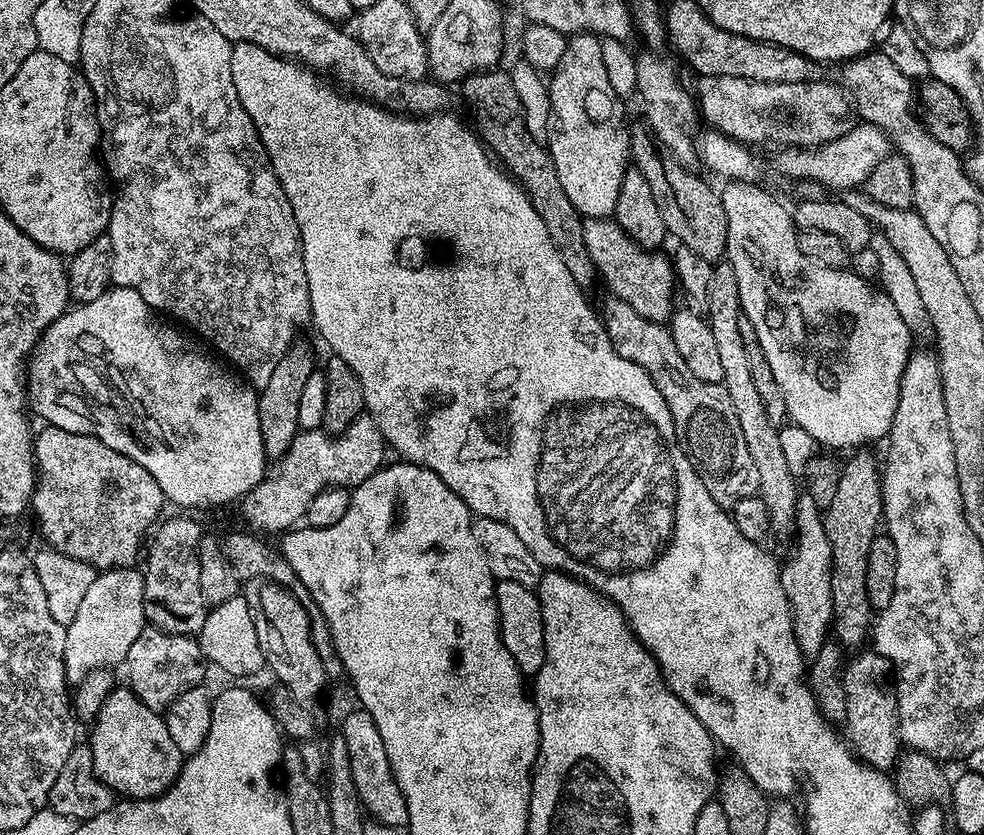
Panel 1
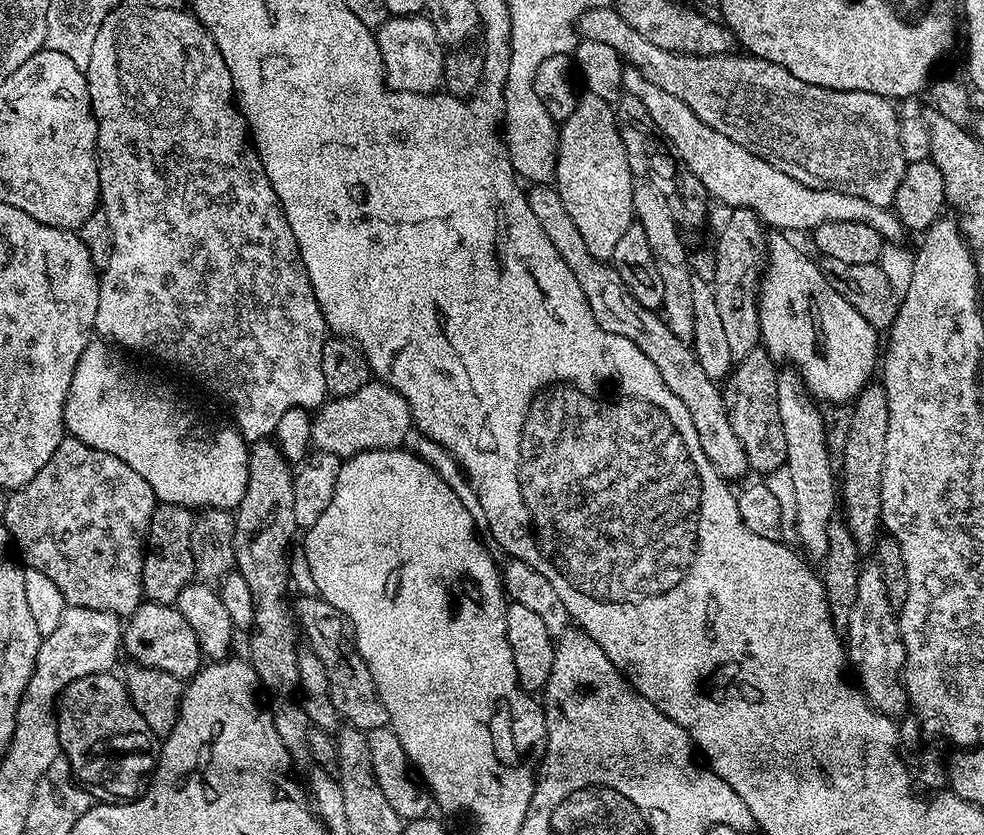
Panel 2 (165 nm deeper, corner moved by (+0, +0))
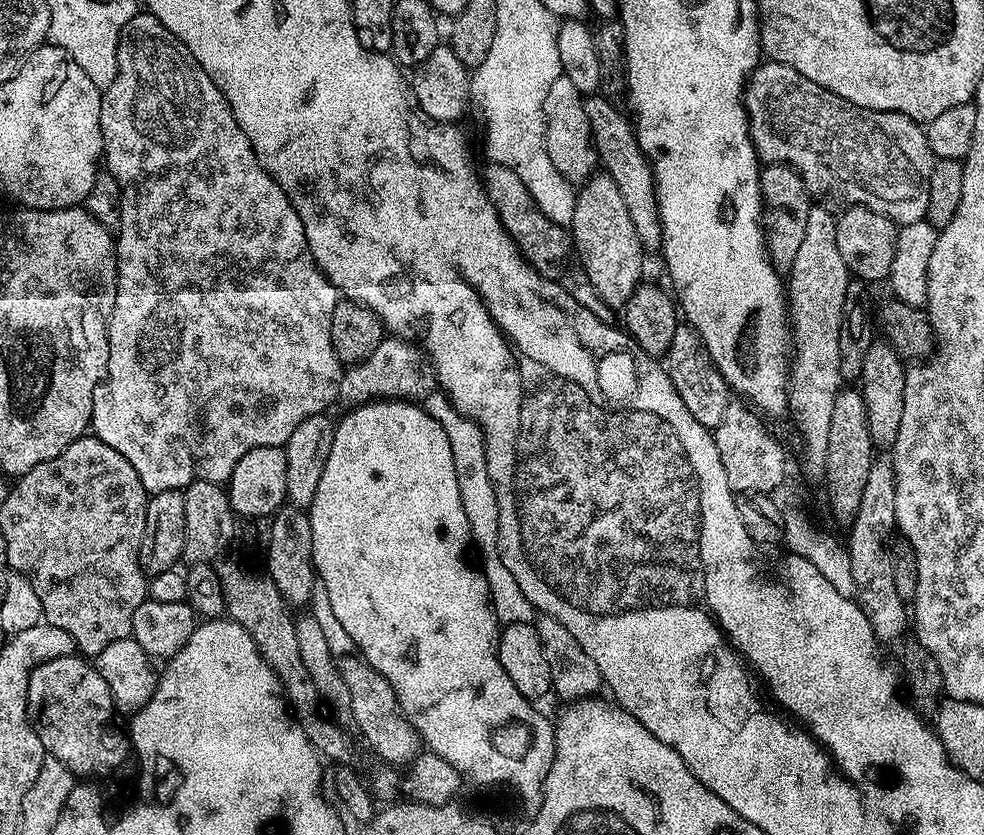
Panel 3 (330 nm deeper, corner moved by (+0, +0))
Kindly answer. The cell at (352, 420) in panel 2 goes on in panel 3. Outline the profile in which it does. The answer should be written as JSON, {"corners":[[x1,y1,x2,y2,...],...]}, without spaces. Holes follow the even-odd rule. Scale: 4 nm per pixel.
{"corners":[[389,335,378,346,374,346,374,352,360,364,353,364,343,369,340,377,339,399,345,400,345,405,355,406,367,404,369,400,411,400,423,402,432,392,437,391,436,372,432,368,429,357,424,355,423,348,411,340,401,340,398,336]]}

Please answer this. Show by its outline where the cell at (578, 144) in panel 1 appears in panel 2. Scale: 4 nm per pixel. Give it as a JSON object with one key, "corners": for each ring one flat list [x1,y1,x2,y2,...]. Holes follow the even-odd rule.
{"corners":[[585,91,577,99,574,114,559,125,554,187,562,198,562,206,566,206,566,214,570,214,570,222,578,226,586,250,596,260,611,261,618,238,634,223,634,177,613,105,593,92]]}

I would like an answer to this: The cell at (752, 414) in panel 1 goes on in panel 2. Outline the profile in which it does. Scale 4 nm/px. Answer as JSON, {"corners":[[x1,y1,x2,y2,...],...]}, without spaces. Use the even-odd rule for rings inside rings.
{"corners":[[734,208,727,213,728,221,720,228,716,236,716,261,712,264,710,283,714,294,714,306,718,306,718,315,722,321,722,331,726,334,726,346,730,346,733,361,739,362,750,354,750,350,761,347,760,319,758,318,758,289,763,276,768,254,766,228,759,216,748,208]]}

